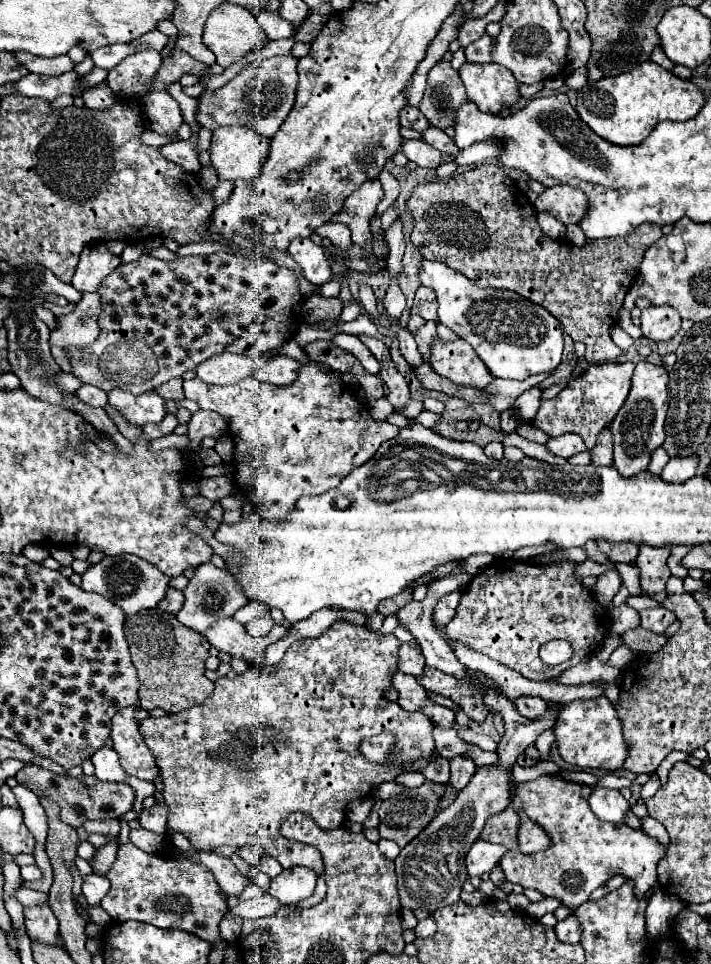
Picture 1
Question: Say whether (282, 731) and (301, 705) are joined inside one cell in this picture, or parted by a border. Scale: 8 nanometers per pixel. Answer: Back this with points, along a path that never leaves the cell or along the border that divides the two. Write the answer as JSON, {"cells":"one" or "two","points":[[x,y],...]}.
{"cells":"one","points":[[292,733]]}

